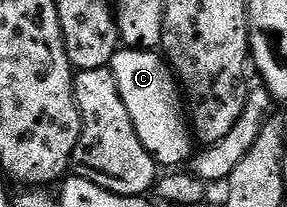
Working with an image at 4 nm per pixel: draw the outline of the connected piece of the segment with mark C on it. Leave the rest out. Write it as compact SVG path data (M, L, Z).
M121 48L112 58L109 69L119 84L120 95L135 124L139 140L158 165L177 168L184 161L186 163L194 153L195 140L187 123L183 92L168 61L158 51Z

